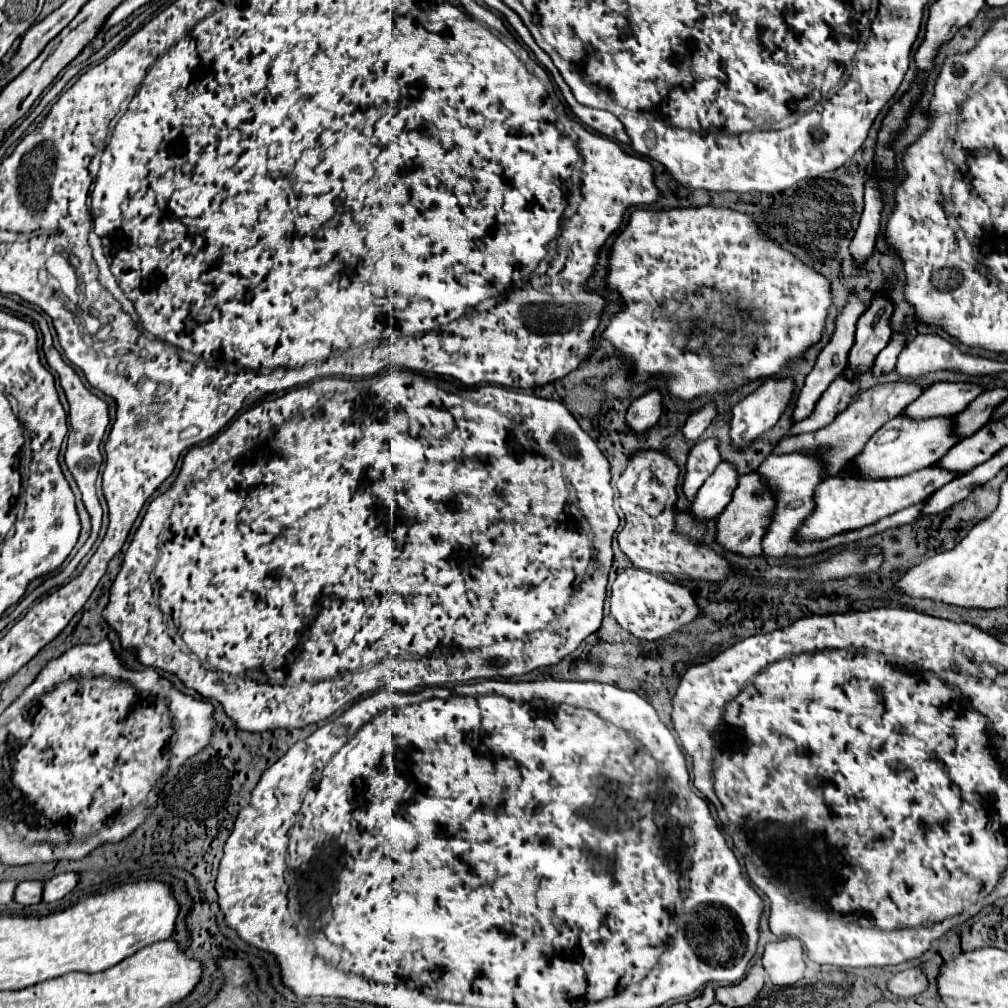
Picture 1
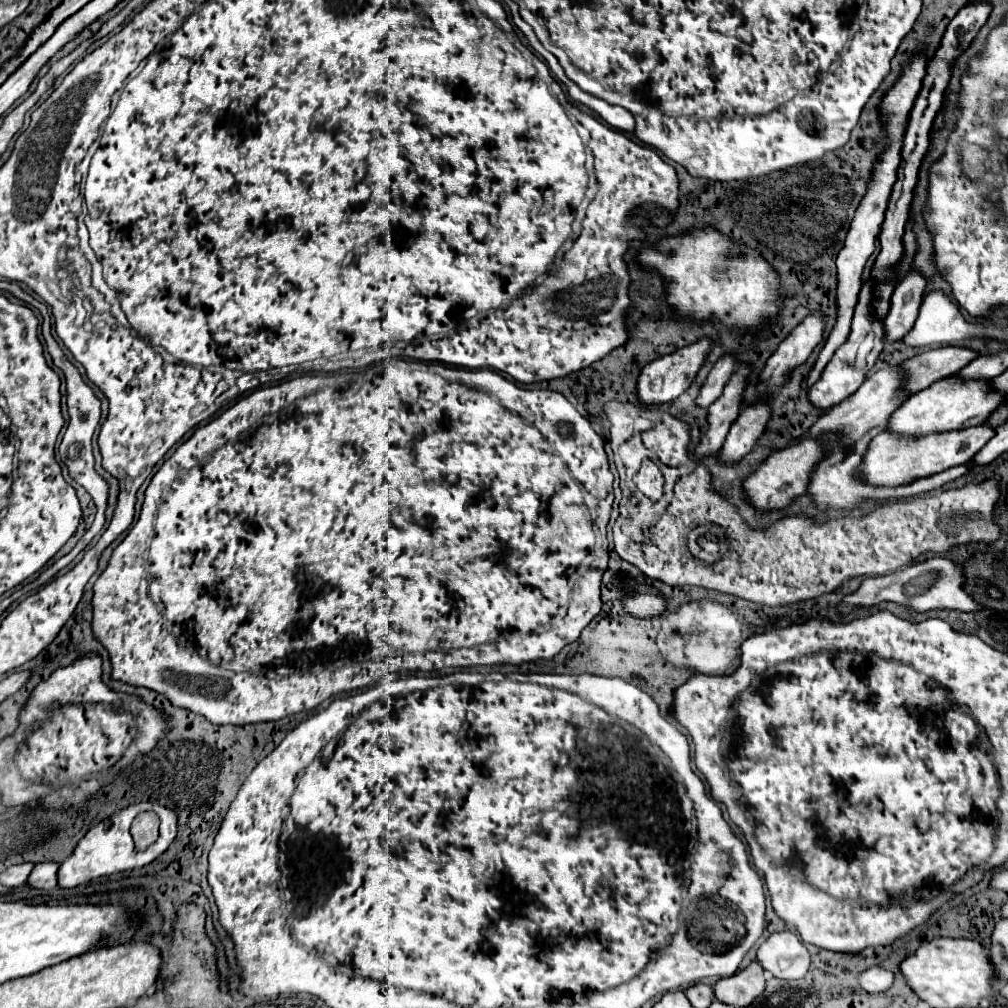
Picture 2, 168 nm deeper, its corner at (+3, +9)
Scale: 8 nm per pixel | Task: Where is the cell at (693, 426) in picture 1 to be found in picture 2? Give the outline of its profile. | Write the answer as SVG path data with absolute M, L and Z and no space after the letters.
M723 355L723 357L715 363L715 367L711 369L705 385L701 387L701 393L699 393L699 397L697 397L697 405L709 407L709 405L721 395L725 383L727 383L727 381L731 379L731 375L733 375L733 371L735 371L735 359L733 359L733 355Z

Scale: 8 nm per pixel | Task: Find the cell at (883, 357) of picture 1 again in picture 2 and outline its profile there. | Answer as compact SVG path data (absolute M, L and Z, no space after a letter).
M911 271L905 279L901 279L891 295L889 301L889 311L885 317L885 341L895 341L895 339L903 339L915 319L917 319L917 311L923 299L923 291L925 291L925 277L919 271Z

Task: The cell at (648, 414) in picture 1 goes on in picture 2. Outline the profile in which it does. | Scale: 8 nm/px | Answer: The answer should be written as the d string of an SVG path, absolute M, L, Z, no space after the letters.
M699 339L697 343L691 343L671 355L665 355L653 363L649 363L647 367L643 367L637 389L639 389L639 401L645 405L657 405L657 403L667 403L673 401L675 397L679 397L697 377L699 369L703 367L709 351L713 347L711 339Z

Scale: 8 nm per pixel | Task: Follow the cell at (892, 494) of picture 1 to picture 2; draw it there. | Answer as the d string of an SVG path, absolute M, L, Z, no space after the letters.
M985 423L967 427L963 431L943 431L939 435L921 435L919 439L907 439L907 435L895 435L893 431L885 431L885 433L877 435L869 445L867 455L859 467L861 479L867 483L889 485L889 487L907 485L919 477L935 475L943 469L971 461L973 455L993 435L995 435L995 431L991 431L991 427L987 427Z

